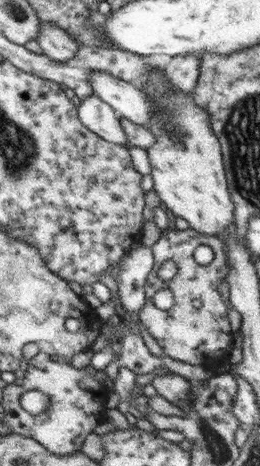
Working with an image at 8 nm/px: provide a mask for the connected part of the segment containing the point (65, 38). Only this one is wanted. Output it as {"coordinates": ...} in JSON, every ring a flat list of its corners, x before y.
{"coordinates":[[41,21,39,24,40,36,35,40,39,42,44,55,57,62,67,62,77,56,80,46,76,41,53,22]]}

